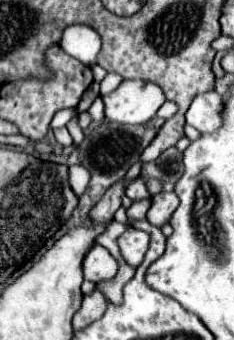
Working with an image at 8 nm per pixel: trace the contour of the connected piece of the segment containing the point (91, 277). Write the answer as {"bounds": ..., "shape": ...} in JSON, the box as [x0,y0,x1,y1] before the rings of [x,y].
{"bounds":[83,245,117,283],"shape":[[[93,245],[83,259],[83,275],[87,281],[99,283],[103,279],[111,279],[117,273],[117,261],[113,259],[113,255],[101,247],[101,245]]]}

